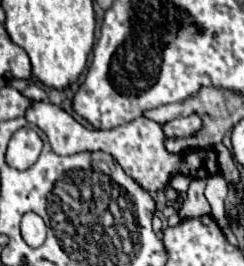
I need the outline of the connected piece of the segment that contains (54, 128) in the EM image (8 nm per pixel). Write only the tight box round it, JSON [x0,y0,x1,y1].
[24,100,218,192]

